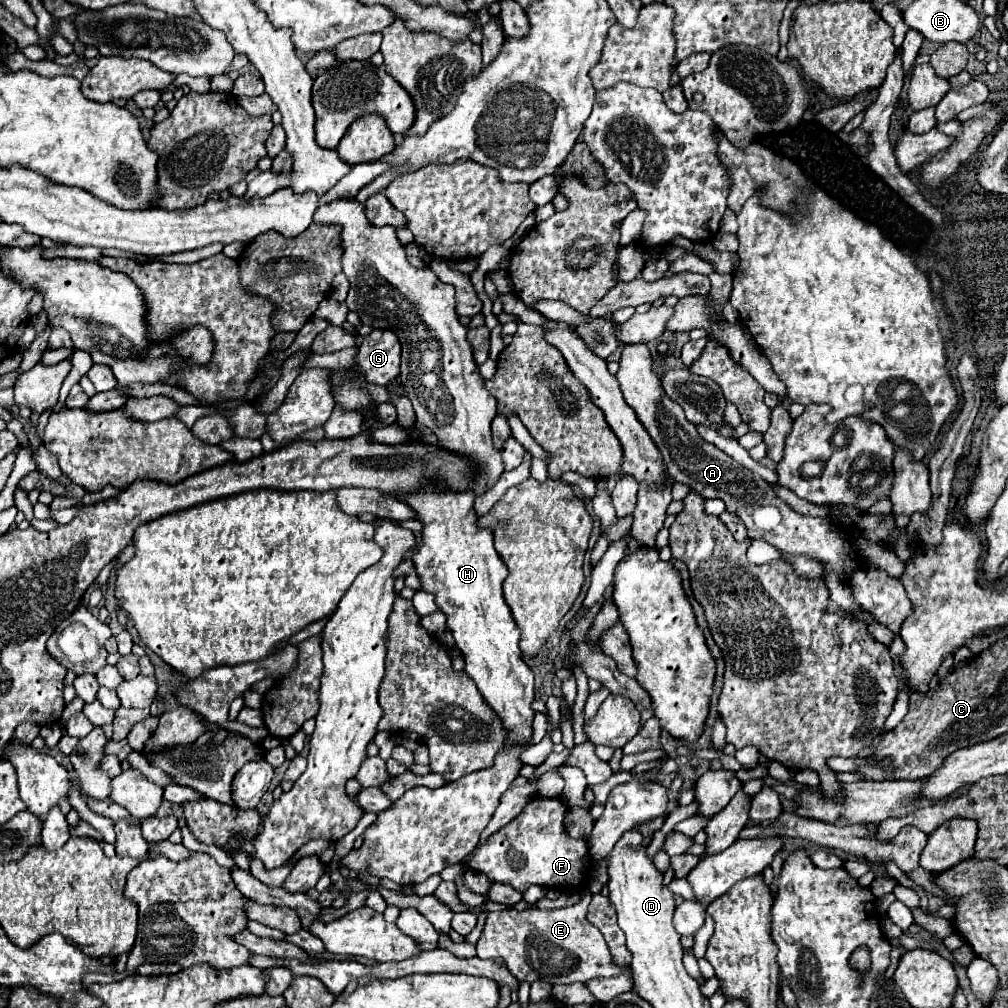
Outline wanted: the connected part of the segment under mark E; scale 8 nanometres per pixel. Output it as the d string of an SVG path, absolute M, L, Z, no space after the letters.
M586 894L580 898L578 904L568 906L568 908L556 908L556 910L524 910L518 912L514 908L510 910L502 910L502 912L490 912L486 916L484 928L482 928L482 936L476 944L478 948L478 958L502 958L504 964L510 968L512 976L518 976L518 980L526 980L526 982L534 982L534 980L544 980L554 984L572 984L572 982L586 982L590 978L606 978L606 976L616 976L620 972L624 972L626 968L612 964L610 960L610 950L606 946L606 940L602 936L602 932L590 924L586 920L586 910L588 904L592 900L592 894Z

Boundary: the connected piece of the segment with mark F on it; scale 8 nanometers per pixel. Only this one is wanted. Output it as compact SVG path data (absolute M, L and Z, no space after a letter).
M534 796L510 824L492 834L470 854L470 868L486 874L494 882L510 884L518 892L526 892L532 884L562 890L584 888L590 878L586 868L586 862L590 860L588 844L568 836L564 828L566 812L568 806L562 798Z

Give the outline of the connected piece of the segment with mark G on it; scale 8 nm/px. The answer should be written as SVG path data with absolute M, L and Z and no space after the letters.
M372 330L364 336L356 354L356 368L366 382L390 386L400 372L400 344L390 330Z

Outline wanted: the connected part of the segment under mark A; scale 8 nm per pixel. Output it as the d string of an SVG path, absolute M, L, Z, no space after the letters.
M628 344L624 348L616 378L620 382L626 404L636 412L638 420L662 452L668 476L674 482L686 484L690 490L698 492L704 498L720 498L726 504L726 510L738 514L738 518L744 522L748 538L764 540L786 554L802 554L814 560L828 562L842 578L852 576L858 564L852 558L854 554L844 532L840 532L826 518L798 514L776 496L776 492L766 480L762 480L752 470L744 468L740 462L732 460L714 444L708 444L698 434L696 426L684 418L682 408L674 404L662 390L660 378L652 372L652 358L644 344Z

